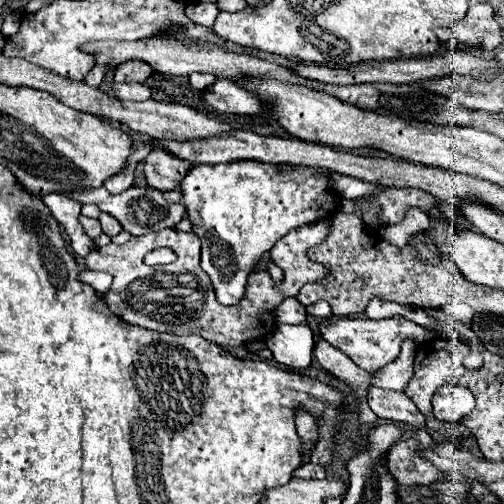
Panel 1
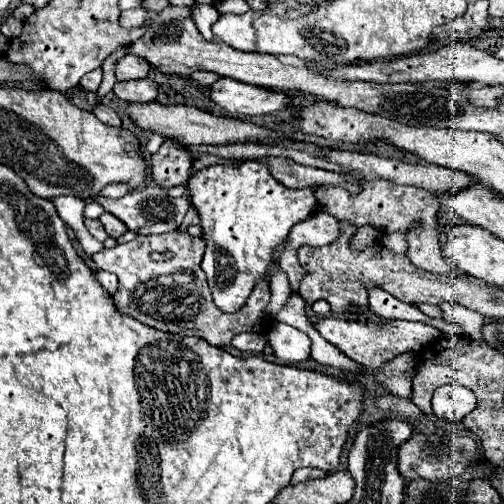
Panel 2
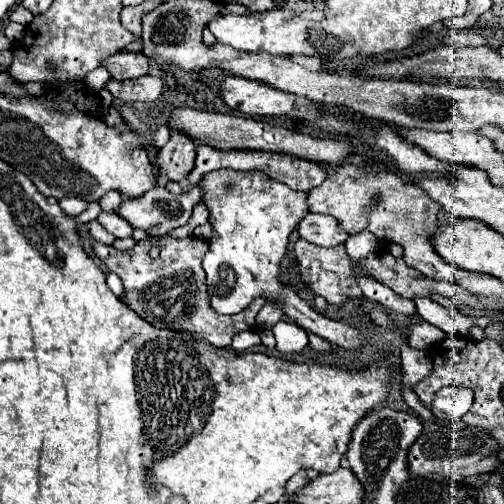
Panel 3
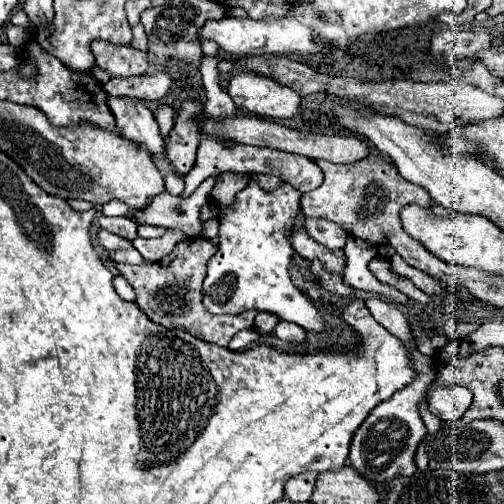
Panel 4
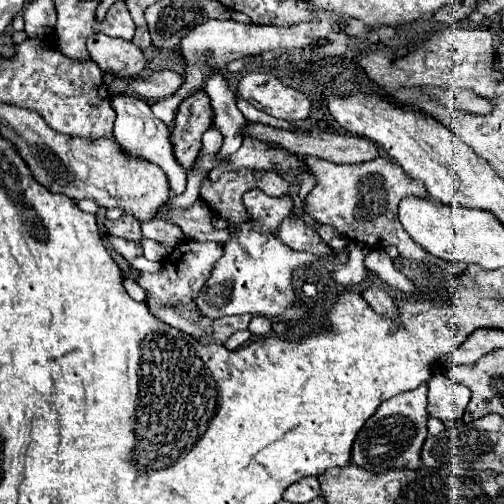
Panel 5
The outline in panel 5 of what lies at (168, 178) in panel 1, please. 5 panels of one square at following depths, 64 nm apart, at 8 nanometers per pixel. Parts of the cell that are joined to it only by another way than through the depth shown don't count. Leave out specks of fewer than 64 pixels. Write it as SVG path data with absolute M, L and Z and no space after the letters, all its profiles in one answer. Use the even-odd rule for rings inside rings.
M196 92L182 100L174 128L170 132L172 136L172 148L178 164L184 170L190 170L196 162L196 156L200 152L200 140L202 134L214 124L212 120L212 108L210 98L204 92Z

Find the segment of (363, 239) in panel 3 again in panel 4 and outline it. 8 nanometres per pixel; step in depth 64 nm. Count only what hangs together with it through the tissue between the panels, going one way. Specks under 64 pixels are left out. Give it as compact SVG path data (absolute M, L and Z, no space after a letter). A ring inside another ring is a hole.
M348 237L343 248L348 262L344 268L344 282L354 286L356 290L364 290L364 292L372 292L396 306L406 306L410 300L406 294L398 292L396 288L380 282L370 270L368 270L368 262L376 256L376 248L360 238Z

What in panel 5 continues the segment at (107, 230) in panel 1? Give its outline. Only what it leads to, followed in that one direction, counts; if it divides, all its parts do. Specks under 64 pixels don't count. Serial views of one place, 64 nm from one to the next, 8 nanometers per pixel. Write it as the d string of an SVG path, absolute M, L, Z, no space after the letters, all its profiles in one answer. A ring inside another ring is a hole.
M124 214L118 220L108 220L106 218L104 226L106 226L108 234L112 234L112 236L120 236L120 238L126 238L126 240L136 240L136 242L142 238L140 222L134 216L128 216L128 214Z

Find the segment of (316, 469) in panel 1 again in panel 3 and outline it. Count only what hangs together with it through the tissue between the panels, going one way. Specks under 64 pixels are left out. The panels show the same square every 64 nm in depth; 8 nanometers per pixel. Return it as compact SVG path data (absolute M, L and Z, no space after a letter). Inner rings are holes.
M300 470L296 476L292 476L292 480L288 480L288 486L286 486L286 494L292 496L294 492L298 492L304 484L308 484L308 480L316 478L318 472L316 470Z

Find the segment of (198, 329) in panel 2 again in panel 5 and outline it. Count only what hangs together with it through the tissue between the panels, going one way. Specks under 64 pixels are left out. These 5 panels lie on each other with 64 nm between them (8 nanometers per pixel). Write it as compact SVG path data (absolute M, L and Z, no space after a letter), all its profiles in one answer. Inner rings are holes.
M184 240L164 260L164 266L160 272L136 272L138 274L136 284L142 286L146 292L146 306L150 310L150 314L154 314L158 320L162 320L164 324L168 324L180 332L186 332L194 338L210 336L218 344L224 344L234 332L244 330L246 324L251 321L252 315L234 315L226 316L222 320L210 320L210 318L204 318L200 314L198 306L194 304L200 288L208 280L208 272L212 270L212 264L216 264L216 260L220 256L222 256L222 246L216 242Z

